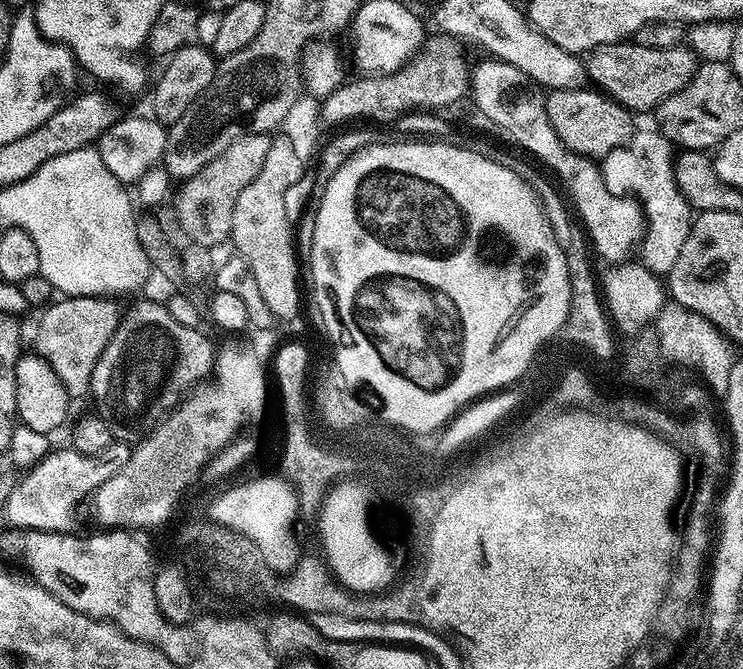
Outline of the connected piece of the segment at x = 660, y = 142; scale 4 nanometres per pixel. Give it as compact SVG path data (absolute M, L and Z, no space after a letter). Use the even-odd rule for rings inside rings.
M658 130L633 131L632 141L602 157L599 169L606 186L615 196L635 198L644 215L639 259L645 268L657 274L666 274L678 262L682 246L692 229L694 212L687 198L679 192L673 172L674 148Z

